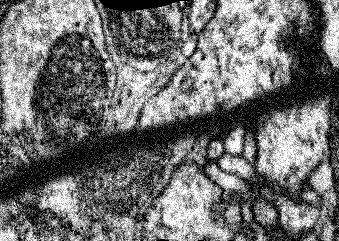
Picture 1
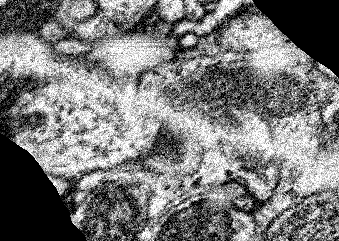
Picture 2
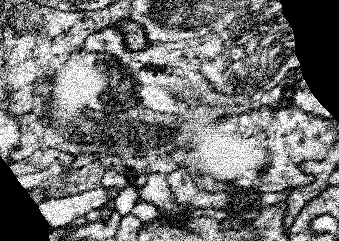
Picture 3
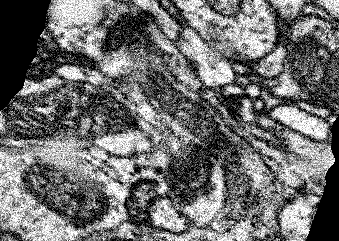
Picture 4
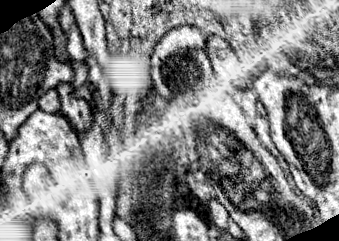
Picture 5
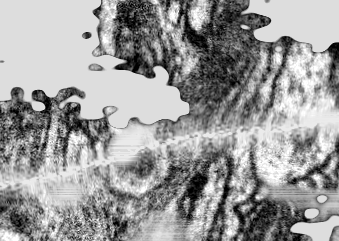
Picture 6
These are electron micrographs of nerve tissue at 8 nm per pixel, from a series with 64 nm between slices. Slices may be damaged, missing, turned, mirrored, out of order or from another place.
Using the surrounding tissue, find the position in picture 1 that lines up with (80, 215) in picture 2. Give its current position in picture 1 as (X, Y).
(170, 20)

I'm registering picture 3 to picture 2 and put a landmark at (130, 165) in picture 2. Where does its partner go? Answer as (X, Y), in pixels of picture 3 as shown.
(236, 102)

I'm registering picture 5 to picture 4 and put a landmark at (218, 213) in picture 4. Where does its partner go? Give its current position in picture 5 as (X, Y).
(188, 22)

